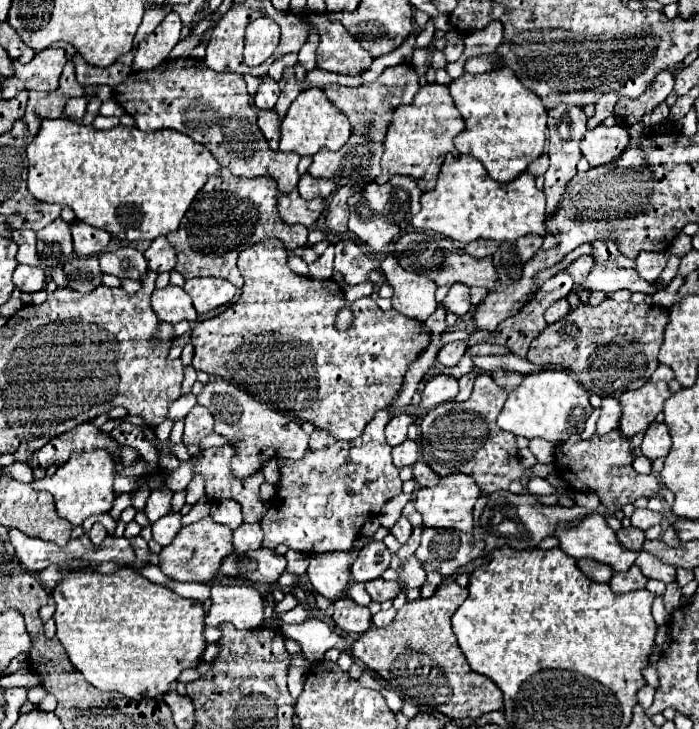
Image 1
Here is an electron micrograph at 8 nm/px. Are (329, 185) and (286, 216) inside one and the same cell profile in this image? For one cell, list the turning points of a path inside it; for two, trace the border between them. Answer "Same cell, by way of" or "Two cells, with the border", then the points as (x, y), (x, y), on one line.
Two cells, with the border (297, 189), (299, 191), (299, 194), (303, 198), (306, 198), (307, 200), (312, 200), (313, 198), (318, 197), (327, 200)

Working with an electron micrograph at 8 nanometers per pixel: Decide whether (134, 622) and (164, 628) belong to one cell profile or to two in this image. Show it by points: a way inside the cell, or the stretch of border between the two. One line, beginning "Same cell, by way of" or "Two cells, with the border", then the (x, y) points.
Same cell, by way of (150, 623)

